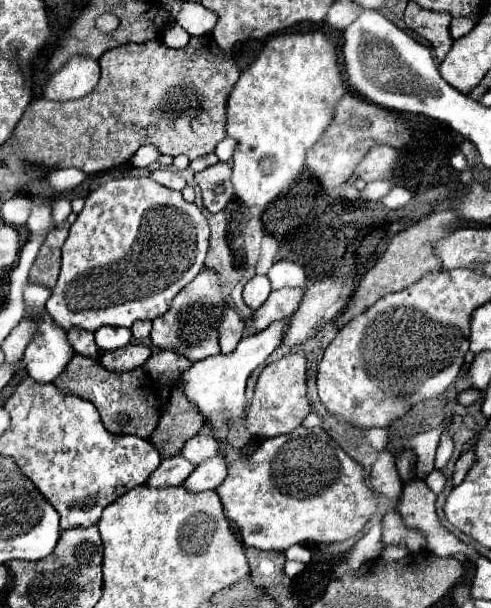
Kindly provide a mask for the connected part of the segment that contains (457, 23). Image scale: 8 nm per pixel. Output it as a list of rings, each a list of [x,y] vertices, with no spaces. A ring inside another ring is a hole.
[[[465,17],[465,19],[453,19],[451,21],[451,37],[459,39],[463,35],[467,35],[473,27],[475,27],[475,19],[473,17]]]

